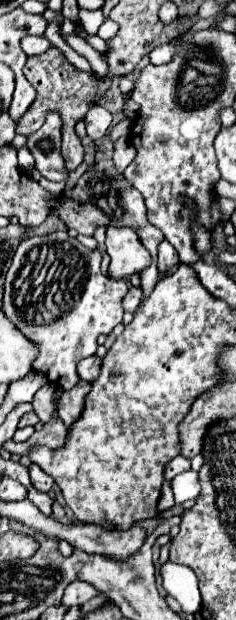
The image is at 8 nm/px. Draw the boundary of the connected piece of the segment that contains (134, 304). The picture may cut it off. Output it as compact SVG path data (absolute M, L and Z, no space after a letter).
M132 286L130 290L128 290L128 294L124 296L124 310L126 312L136 312L136 308L138 308L138 304L142 302L142 288L140 286Z

